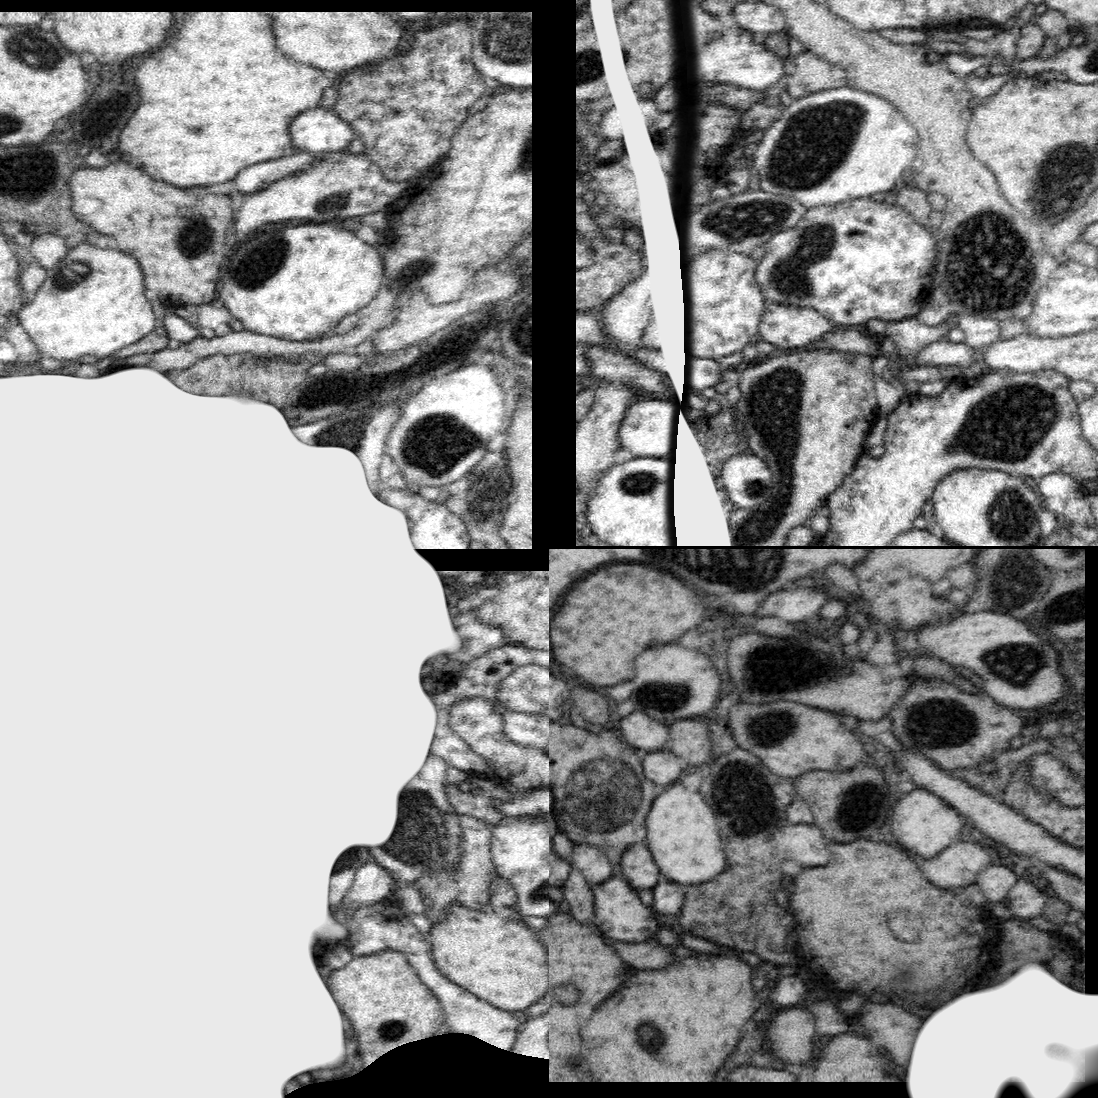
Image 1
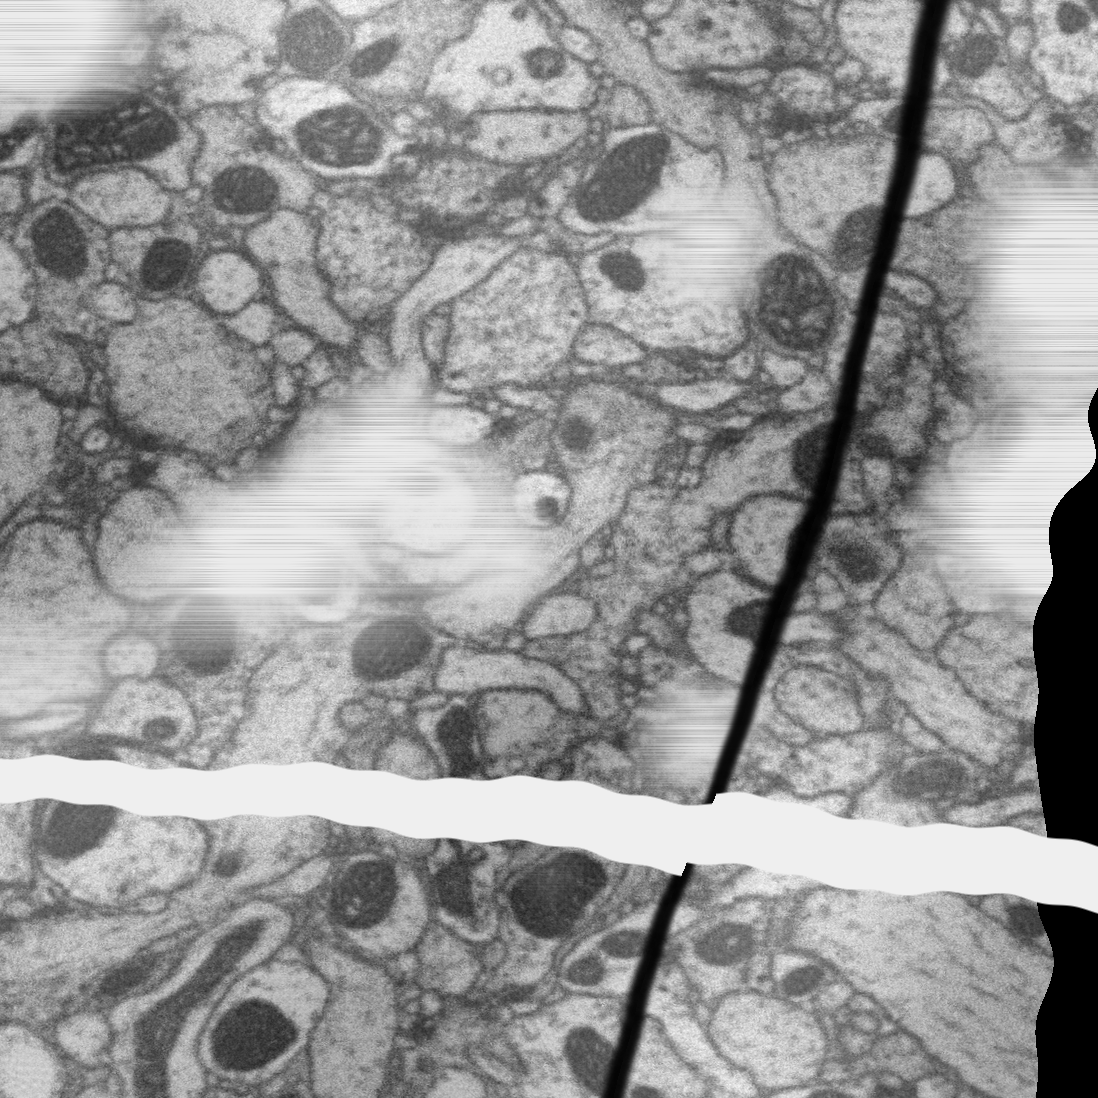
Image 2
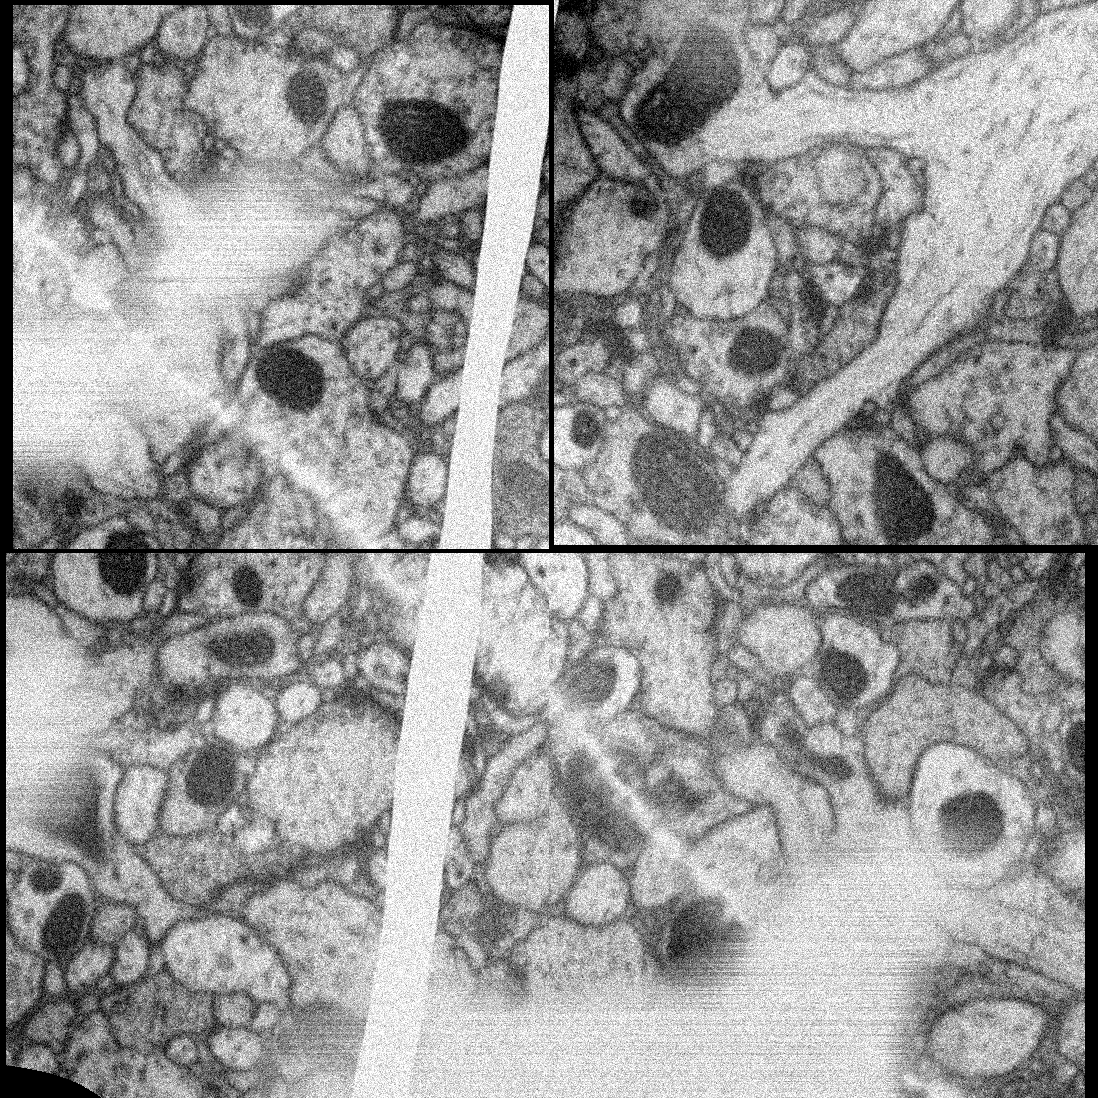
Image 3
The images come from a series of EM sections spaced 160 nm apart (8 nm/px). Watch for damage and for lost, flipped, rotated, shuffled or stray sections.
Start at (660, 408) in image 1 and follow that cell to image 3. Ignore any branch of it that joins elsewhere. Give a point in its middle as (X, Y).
(429, 484)

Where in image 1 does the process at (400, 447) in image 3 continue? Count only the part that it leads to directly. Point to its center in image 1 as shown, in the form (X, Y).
(716, 304)

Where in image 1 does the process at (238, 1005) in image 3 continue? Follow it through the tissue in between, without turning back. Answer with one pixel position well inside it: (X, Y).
(639, 866)

